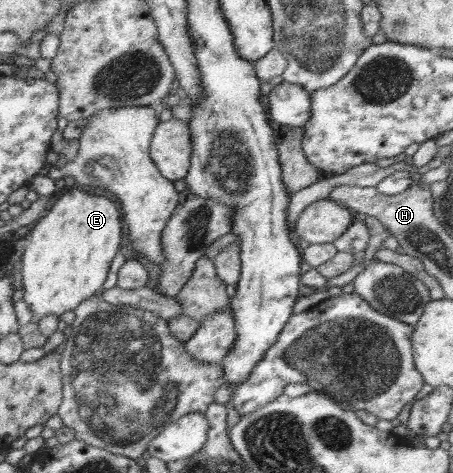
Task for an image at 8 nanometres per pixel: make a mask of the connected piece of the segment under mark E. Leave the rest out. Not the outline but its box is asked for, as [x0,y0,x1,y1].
[21,187,120,320]

